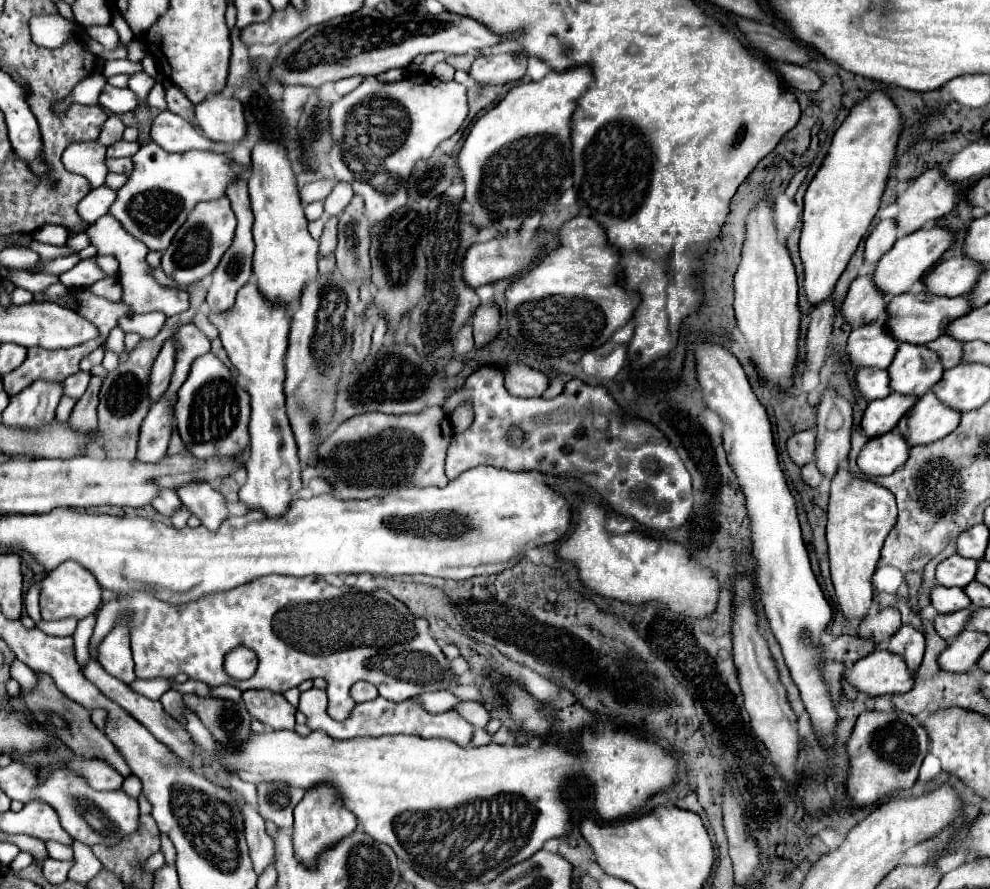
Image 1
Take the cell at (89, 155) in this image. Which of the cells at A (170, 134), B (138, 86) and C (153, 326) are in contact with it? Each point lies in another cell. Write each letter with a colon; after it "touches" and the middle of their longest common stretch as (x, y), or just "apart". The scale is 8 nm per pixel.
A: apart
B: apart
C: apart

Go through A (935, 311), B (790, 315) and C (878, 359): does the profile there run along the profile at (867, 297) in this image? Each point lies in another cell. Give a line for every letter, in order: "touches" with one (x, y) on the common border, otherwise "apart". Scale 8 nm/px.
A: touches (885, 309)
B: apart
C: touches (866, 324)

